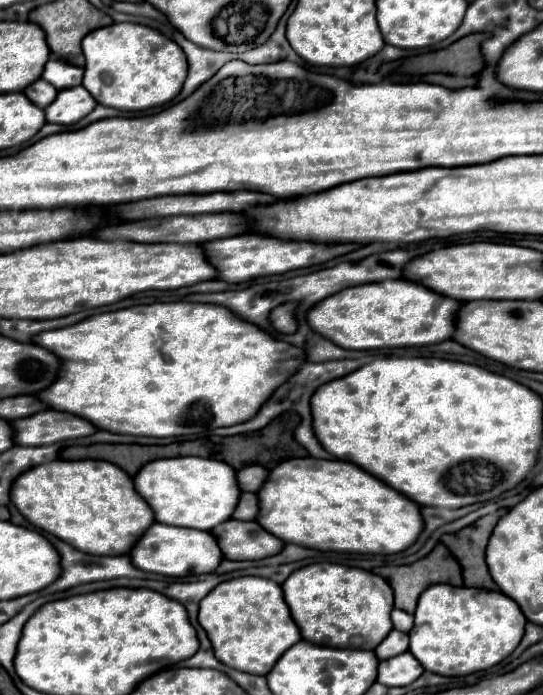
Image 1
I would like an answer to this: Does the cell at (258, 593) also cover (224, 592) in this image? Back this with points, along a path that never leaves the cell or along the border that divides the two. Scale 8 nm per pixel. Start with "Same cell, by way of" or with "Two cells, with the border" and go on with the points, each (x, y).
Same cell, by way of (236, 586)

